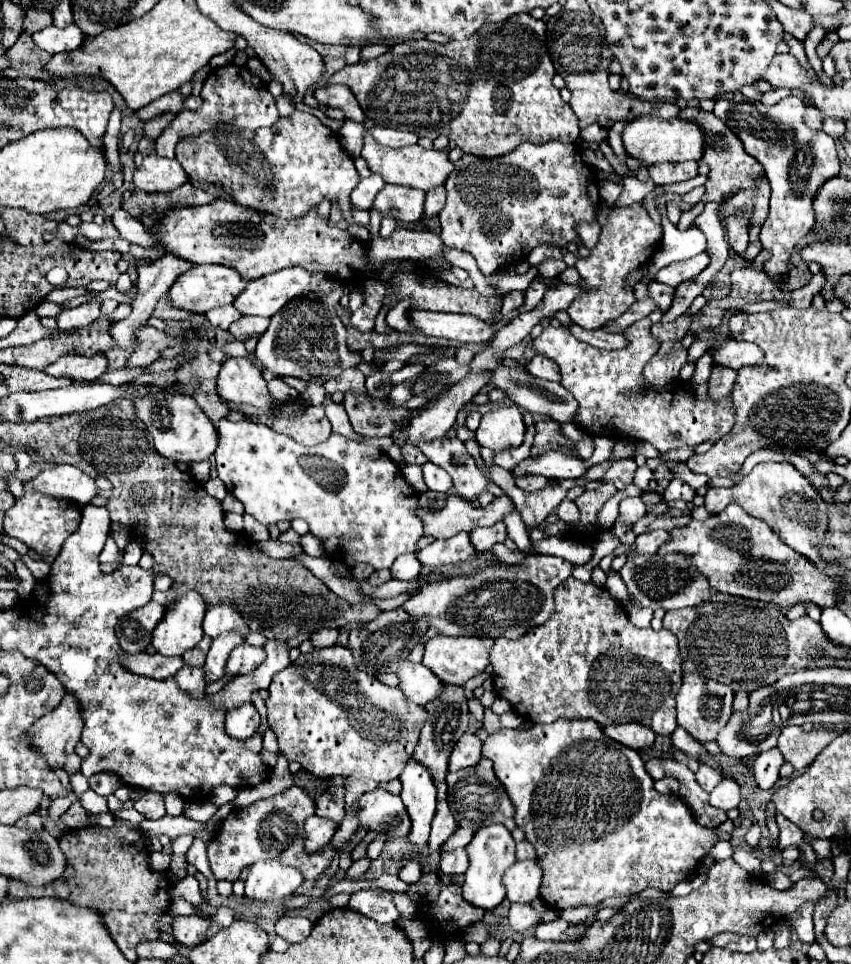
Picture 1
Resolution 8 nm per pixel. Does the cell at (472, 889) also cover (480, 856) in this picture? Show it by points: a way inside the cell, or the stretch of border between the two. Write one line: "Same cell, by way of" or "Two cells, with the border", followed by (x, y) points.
Same cell, by way of (482, 879)

